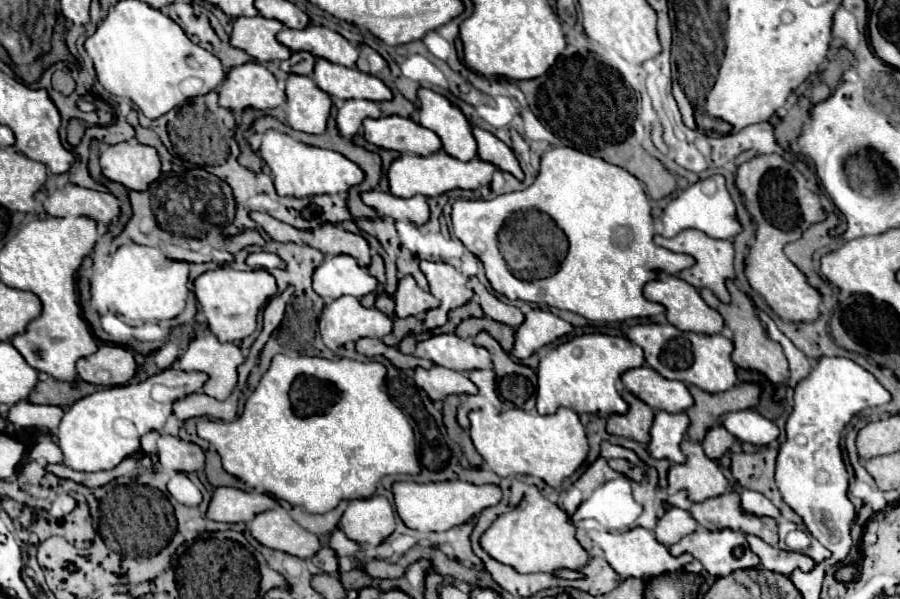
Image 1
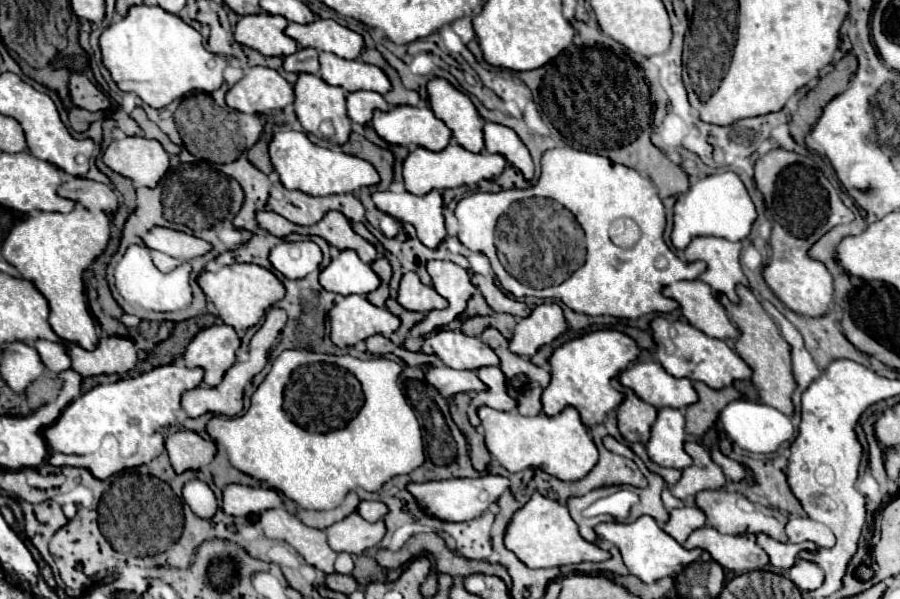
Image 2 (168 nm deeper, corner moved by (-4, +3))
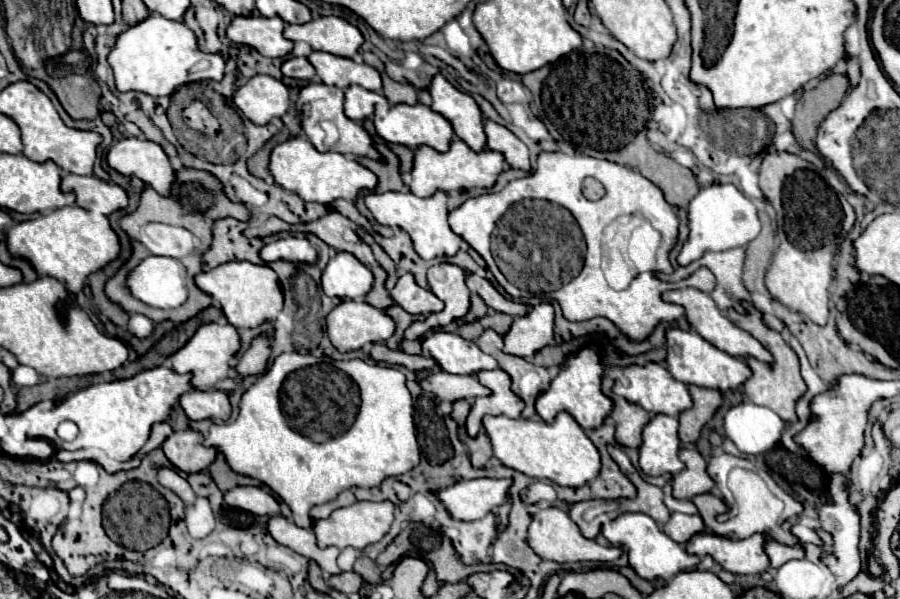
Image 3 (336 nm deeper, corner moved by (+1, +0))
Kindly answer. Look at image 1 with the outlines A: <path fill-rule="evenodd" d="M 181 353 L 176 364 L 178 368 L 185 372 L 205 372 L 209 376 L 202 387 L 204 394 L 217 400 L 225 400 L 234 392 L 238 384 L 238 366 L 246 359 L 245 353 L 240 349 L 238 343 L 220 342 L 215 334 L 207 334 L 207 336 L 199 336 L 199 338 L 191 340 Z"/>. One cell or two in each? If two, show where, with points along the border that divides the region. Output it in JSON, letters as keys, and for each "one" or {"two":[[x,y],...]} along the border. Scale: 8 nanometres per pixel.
{"A":"one"}

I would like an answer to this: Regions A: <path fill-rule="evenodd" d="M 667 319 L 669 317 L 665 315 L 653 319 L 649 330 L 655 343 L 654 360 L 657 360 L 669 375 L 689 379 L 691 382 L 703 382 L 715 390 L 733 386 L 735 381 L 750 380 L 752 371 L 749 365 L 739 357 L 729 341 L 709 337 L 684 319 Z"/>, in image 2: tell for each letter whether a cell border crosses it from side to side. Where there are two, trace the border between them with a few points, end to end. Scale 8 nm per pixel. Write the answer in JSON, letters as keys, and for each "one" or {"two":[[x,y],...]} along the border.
{"A":"one"}

